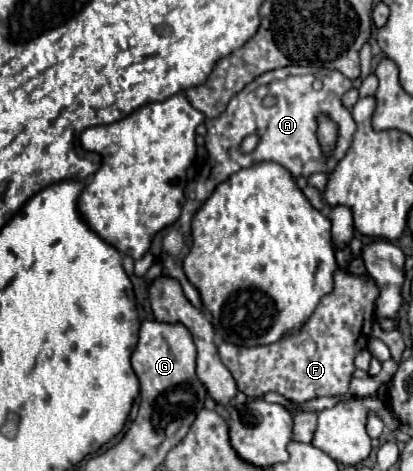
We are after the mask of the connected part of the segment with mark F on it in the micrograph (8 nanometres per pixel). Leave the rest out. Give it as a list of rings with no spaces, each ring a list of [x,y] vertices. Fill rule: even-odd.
[[[349,246],[345,250],[337,250],[337,272],[335,272],[335,288],[329,296],[323,296],[313,316],[301,326],[299,332],[285,334],[281,340],[269,346],[235,346],[223,342],[219,346],[221,362],[233,374],[237,388],[251,398],[261,398],[267,392],[279,392],[293,402],[307,402],[319,396],[339,396],[349,390],[349,380],[355,372],[353,358],[359,350],[363,350],[371,338],[371,328],[375,320],[375,282],[369,276],[353,276],[345,272],[345,264],[351,260]]]

